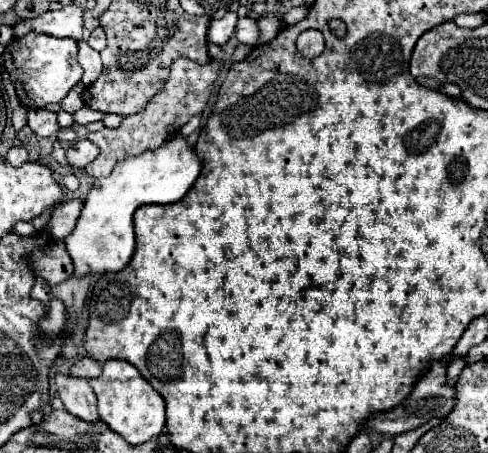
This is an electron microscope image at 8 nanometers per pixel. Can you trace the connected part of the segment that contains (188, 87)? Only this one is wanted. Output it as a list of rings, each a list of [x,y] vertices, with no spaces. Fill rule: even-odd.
[[[178,58],[172,64],[170,78],[166,82],[166,90],[160,90],[148,102],[146,110],[142,110],[140,114],[134,114],[134,116],[126,116],[122,120],[122,126],[116,130],[104,128],[100,132],[86,136],[90,142],[94,142],[100,148],[100,156],[84,168],[86,174],[92,178],[108,176],[120,160],[142,154],[146,150],[160,148],[172,134],[176,134],[180,130],[180,126],[185,125],[194,114],[200,114],[206,108],[206,104],[212,96],[214,82],[218,80],[220,68],[222,68],[222,62],[218,62],[218,60],[212,60],[208,64],[196,64],[188,58]]]

